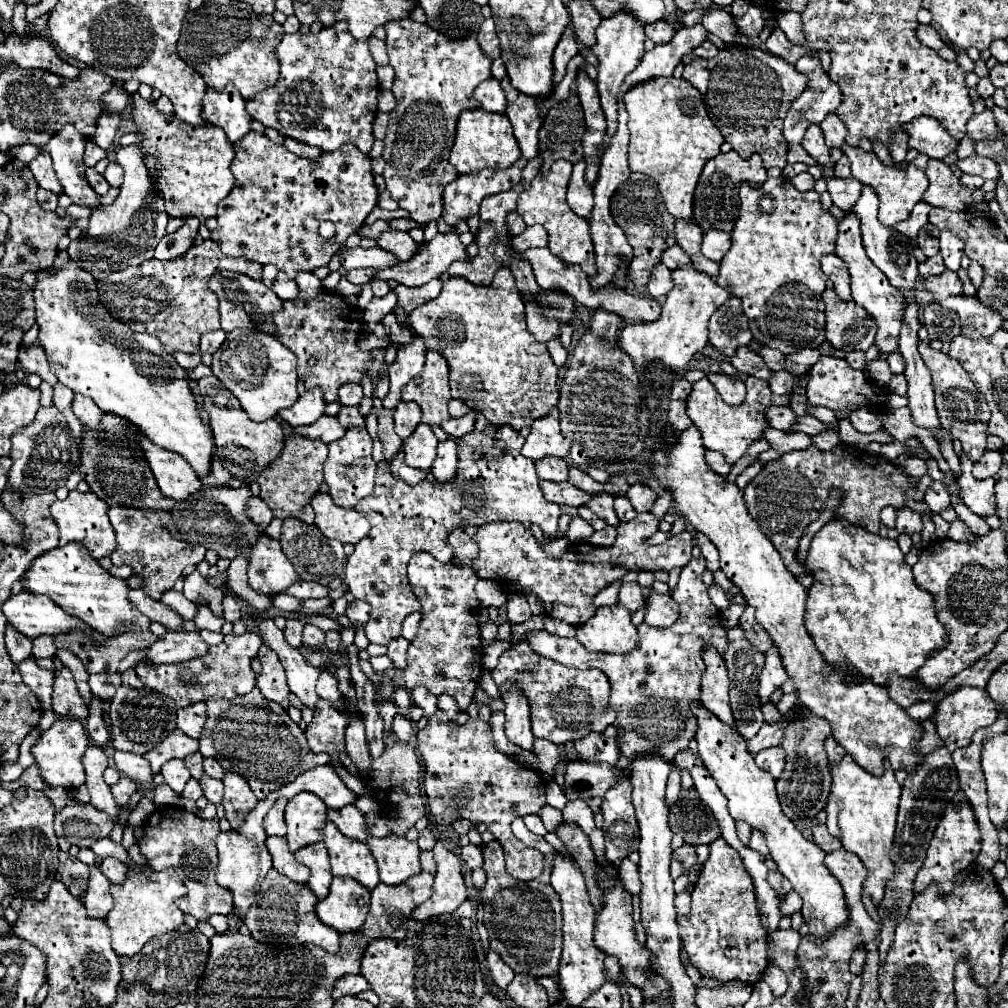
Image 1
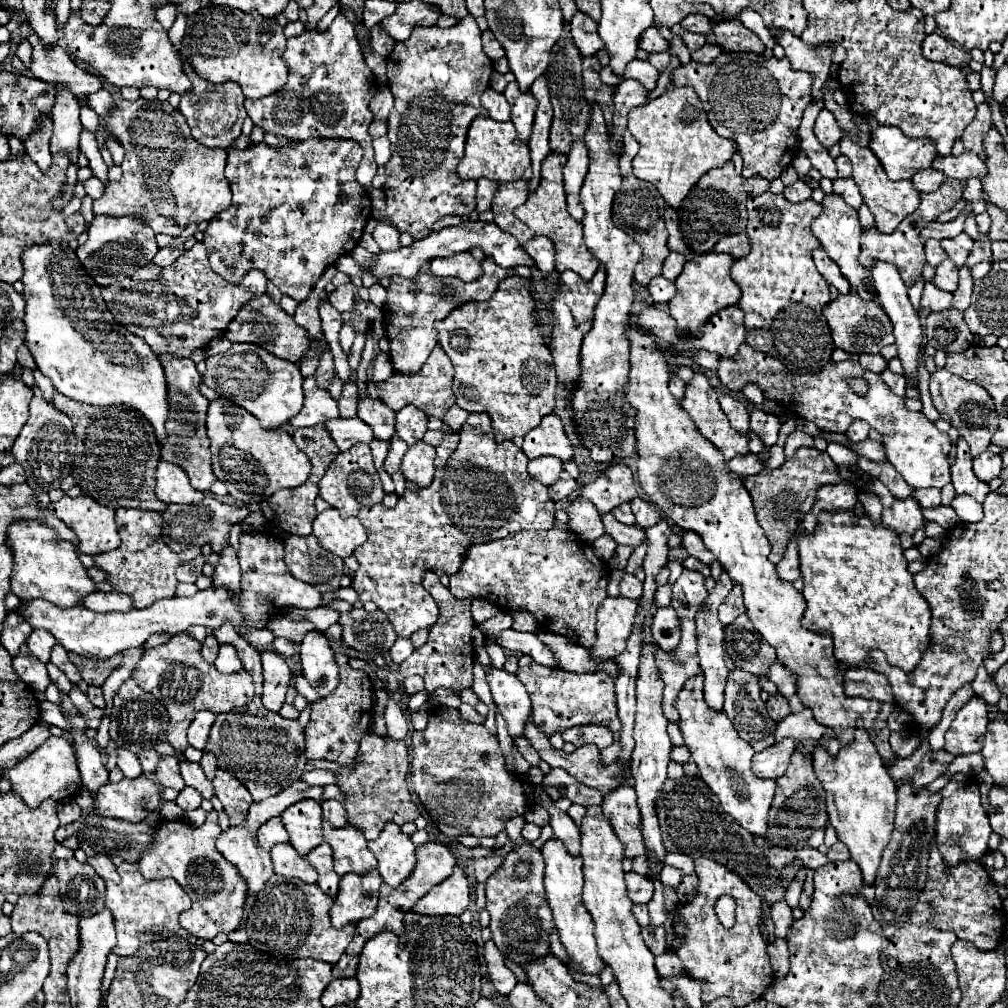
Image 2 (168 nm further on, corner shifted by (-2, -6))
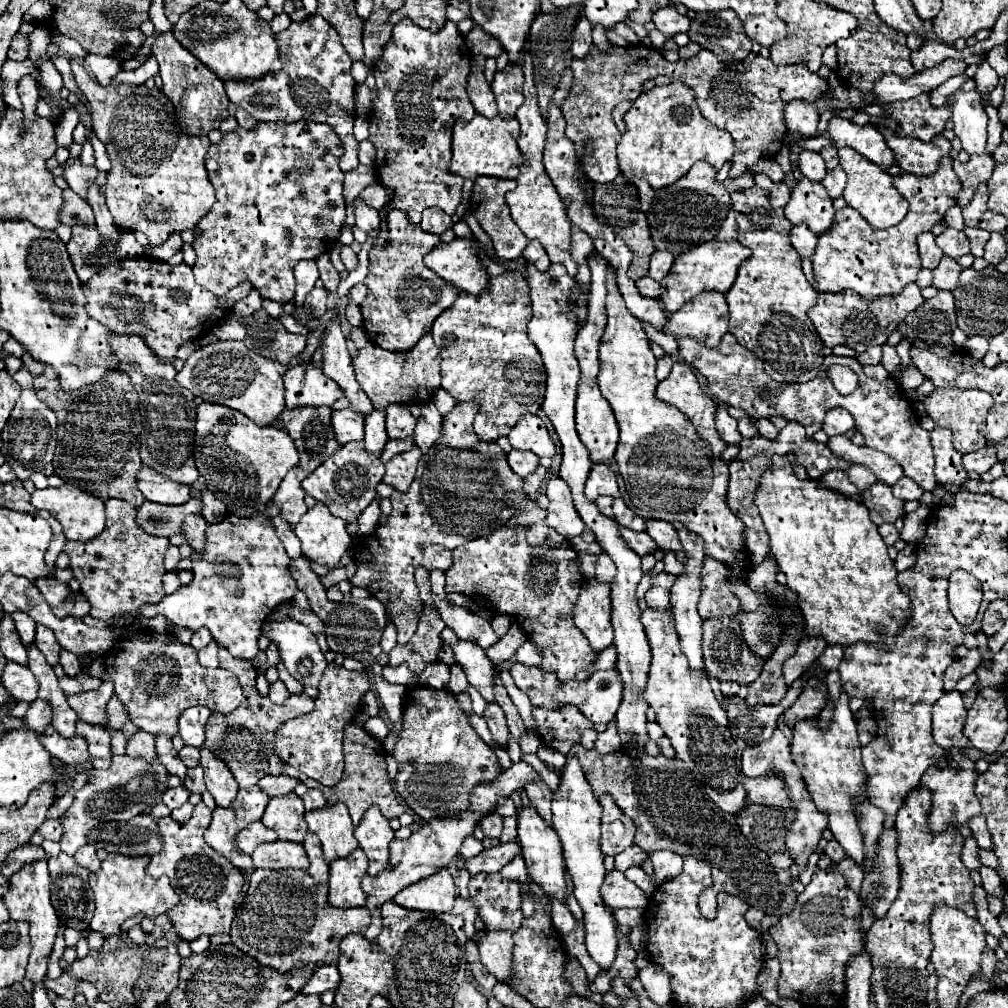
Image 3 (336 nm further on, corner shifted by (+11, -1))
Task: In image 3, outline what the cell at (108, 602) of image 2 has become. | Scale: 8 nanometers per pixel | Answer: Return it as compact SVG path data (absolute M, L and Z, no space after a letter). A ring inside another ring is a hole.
M44 577L44 579L40 579L40 581L34 581L34 585L40 589L42 597L48 601L48 605L60 605L60 603L64 603L68 597L74 595L64 583L60 583L60 581L54 579L54 577Z

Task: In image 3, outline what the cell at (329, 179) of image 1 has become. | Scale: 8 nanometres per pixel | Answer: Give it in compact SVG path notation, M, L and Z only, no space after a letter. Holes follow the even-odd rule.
M258 121L254 129L242 129L236 127L234 131L222 135L222 141L216 145L210 145L208 157L206 157L206 171L208 171L208 179L216 189L216 201L212 205L212 209L200 219L200 223L194 229L194 249L196 249L196 263L192 267L194 271L194 279L198 285L202 285L204 289L216 293L218 297L224 295L226 291L234 289L236 285L250 281L252 287L260 293L262 299L270 299L276 303L288 303L292 299L294 293L294 265L302 259L316 259L320 253L326 253L332 249L332 245L338 239L338 233L342 229L342 223L346 219L346 205L344 205L344 197L342 197L342 181L344 181L344 173L338 167L338 159L342 157L342 145L340 139L336 137L334 129L330 125L320 125L316 121L296 121L292 125L284 125L282 121L278 123L264 123Z

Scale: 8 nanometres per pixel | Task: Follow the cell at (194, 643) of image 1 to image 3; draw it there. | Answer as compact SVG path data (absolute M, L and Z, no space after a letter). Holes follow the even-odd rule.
M198 629L198 631L194 631L194 637L192 637L192 647L198 651L198 649L204 649L208 643L212 641L212 635L208 633L208 629Z

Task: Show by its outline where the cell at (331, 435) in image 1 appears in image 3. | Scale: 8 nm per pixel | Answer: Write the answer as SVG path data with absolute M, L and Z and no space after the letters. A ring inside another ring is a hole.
M342 409L332 413L332 425L336 439L344 445L350 441L364 439L364 415L356 413L354 409Z

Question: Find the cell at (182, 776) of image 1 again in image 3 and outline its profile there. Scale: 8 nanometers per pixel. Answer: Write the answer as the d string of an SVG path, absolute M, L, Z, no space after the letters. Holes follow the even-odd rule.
M138 729L126 745L126 755L130 757L142 757L146 761L154 761L156 759L156 751L154 751L154 737L142 729Z

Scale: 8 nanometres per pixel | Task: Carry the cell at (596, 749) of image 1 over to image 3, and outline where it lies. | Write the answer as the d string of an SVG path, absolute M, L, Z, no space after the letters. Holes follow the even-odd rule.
M564 705L560 709L536 709L532 711L536 721L536 731L546 747L568 755L574 743L580 743L584 749L592 749L596 741L594 723L588 721L576 705Z

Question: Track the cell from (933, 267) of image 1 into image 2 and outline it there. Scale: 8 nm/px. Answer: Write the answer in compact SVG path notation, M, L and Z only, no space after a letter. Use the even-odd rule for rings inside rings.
M949 258L943 260L943 262L937 266L937 272L935 272L933 282L935 282L941 290L947 290L947 292L955 292L955 290L957 290L957 268L955 268L955 264L953 264Z

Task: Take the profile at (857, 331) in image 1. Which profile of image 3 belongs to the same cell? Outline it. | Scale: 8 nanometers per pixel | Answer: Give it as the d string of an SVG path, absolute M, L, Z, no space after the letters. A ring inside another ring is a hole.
M916 283L906 285L898 295L878 297L874 301L864 301L858 293L852 291L840 291L840 293L818 293L818 303L808 311L808 317L812 319L820 339L826 347L846 345L884 345L888 341L888 333L892 333L910 311L920 307L924 303L920 295L920 287Z

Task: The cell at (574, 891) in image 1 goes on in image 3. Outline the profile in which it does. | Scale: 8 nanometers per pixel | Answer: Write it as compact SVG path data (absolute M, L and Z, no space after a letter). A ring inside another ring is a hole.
M532 803L516 807L516 819L518 819L518 841L522 845L522 855L528 867L528 877L532 877L534 883L538 883L550 897L556 897L564 903L566 895L566 881L564 881L564 857L562 857L562 845L552 829L536 811Z

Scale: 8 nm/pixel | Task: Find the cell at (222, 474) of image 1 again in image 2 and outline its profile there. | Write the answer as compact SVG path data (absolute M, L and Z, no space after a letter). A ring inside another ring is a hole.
M161 354L159 356L163 368L165 368L165 376L167 376L167 384L169 384L169 402L171 402L171 412L169 412L169 420L167 420L167 440L161 446L161 458L173 464L179 464L191 484L201 490L207 492L209 486L217 480L211 468L211 448L209 448L209 438L205 432L205 414L207 414L207 406L209 400L199 392L199 372L195 368L195 362L191 358L175 358L169 354Z

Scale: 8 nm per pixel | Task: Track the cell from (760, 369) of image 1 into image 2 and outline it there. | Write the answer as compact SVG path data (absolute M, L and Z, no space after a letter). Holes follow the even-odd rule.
M695 350L693 352L693 360L701 366L701 368L705 368L705 370L711 370L711 372L717 372L717 368L719 368L719 356L717 354L711 354L711 352L703 352L703 350Z

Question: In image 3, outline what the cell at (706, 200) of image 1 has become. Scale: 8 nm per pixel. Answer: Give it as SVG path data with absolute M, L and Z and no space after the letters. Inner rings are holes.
M698 161L676 183L656 191L650 213L646 215L654 247L668 249L674 255L680 255L680 253L686 253L688 249L694 249L696 245L702 245L702 243L714 239L716 231L720 229L720 225L726 219L726 213L730 209L730 193L748 189L752 185L754 185L752 173L746 173L744 177L738 177L738 179L726 179L724 183L718 183L716 169L712 169L712 165L708 165L704 161Z

